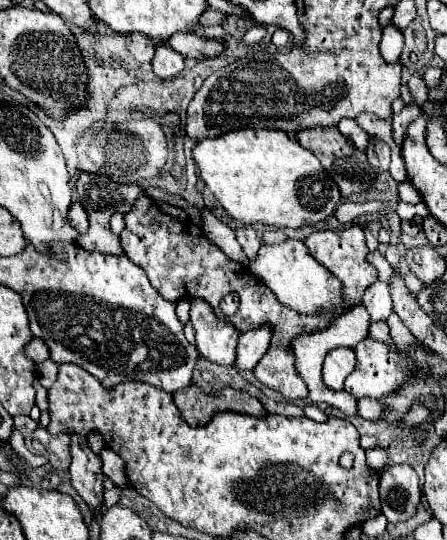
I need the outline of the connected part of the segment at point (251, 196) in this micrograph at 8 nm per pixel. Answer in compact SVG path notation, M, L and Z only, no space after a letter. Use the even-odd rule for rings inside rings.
M235 129L225 135L203 139L193 149L193 159L199 165L199 175L205 185L215 193L223 209L241 225L271 225L281 229L299 229L305 225L317 225L335 213L341 199L339 187L325 173L319 159L297 143L297 137L277 129Z

